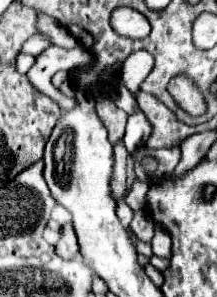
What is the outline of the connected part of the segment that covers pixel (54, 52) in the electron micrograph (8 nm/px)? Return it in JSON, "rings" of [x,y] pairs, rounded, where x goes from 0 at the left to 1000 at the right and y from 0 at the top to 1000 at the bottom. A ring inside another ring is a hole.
{"rings":[[[240,152],[161,192],[161,212],[120,253],[180,310],[263,343],[281,374],[300,380],[350,357],[350,340],[290,320],[240,283],[235,266],[281,232],[336,232],[355,219],[401,219],[419,205],[429,185],[382,158],[300,165]]]}

